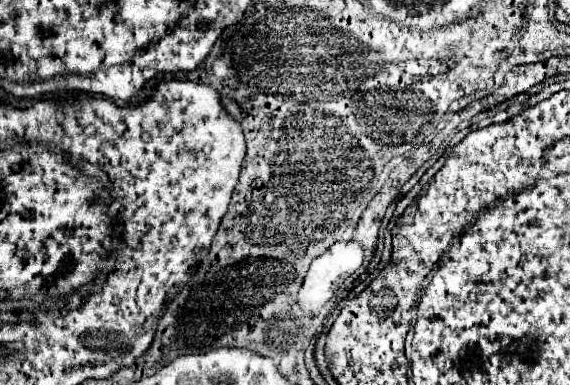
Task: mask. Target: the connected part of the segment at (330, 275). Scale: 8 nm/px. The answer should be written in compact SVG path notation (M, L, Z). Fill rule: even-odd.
M338 241L324 255L316 257L304 277L304 283L300 285L298 299L296 299L298 305L302 307L302 315L314 317L332 299L332 295L340 289L346 277L352 275L362 265L362 261L364 261L364 251L356 241Z

